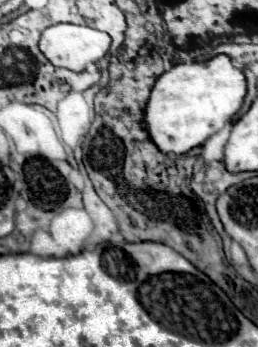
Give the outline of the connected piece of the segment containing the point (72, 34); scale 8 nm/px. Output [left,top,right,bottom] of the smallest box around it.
[40,23,110,71]

